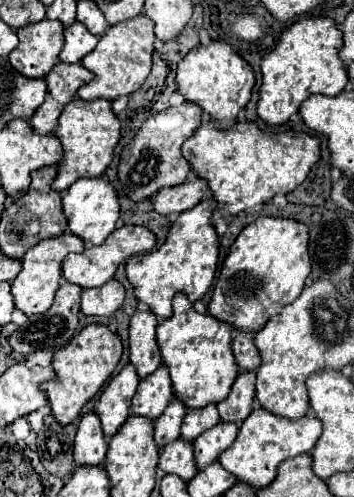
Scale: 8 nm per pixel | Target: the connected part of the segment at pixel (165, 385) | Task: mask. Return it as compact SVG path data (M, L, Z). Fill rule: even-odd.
M161 364L155 372L151 372L139 382L137 394L131 402L131 414L139 414L155 420L167 408L171 398L173 398L171 378L167 366Z

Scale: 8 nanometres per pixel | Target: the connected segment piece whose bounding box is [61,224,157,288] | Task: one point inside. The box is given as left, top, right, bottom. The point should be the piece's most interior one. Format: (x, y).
(95, 265)

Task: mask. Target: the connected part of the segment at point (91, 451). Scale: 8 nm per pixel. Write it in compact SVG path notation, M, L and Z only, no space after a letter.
M97 412L83 414L73 444L75 464L101 464L105 460L105 452L107 452L107 436L103 434Z

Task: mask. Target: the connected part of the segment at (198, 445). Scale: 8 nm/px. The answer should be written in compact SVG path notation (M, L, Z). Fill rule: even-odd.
M219 422L213 428L209 428L207 432L203 432L203 436L199 436L193 442L195 448L195 460L197 460L197 468L205 468L209 462L213 462L225 448L229 448L229 444L235 440L239 432L239 426L235 422Z

